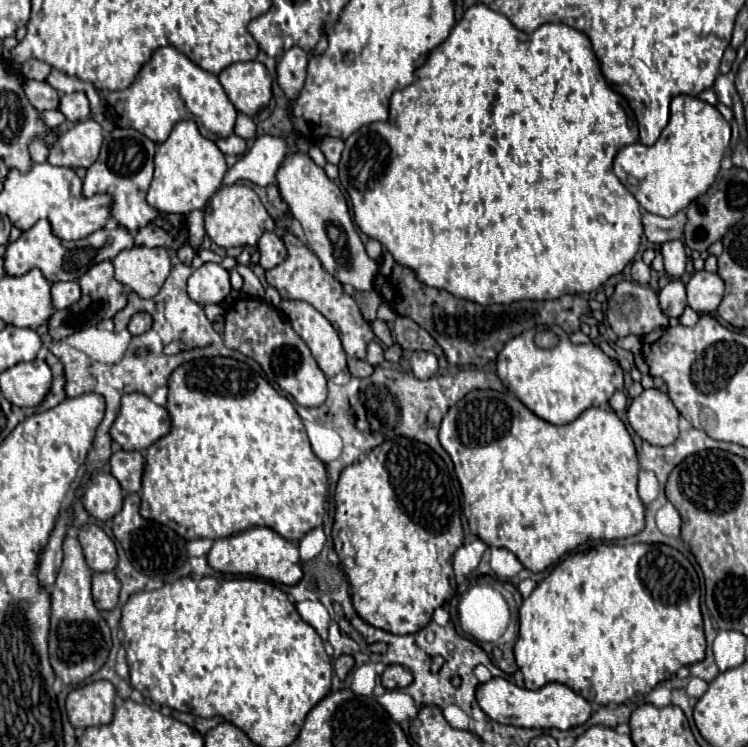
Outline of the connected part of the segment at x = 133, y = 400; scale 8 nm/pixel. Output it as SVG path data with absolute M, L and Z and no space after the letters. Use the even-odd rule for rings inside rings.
M129 393L121 399L121 409L109 435L125 451L145 451L161 439L169 427L171 419L165 407L151 403L151 399L141 393Z

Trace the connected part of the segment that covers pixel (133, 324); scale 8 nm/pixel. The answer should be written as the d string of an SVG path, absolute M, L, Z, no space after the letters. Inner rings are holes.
M135 313L135 315L131 317L127 329L129 329L131 335L141 335L141 333L145 333L151 325L153 325L153 319L151 319L149 313Z

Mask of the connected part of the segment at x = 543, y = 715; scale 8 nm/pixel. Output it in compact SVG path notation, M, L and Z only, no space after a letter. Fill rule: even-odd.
M497 677L497 679L491 679L489 683L479 685L477 701L487 717L491 717L497 723L515 725L515 727L567 731L571 727L583 725L593 715L591 703L561 683L547 683L545 687L537 689L537 691L529 691L529 689L517 687L515 683L511 683L507 679Z

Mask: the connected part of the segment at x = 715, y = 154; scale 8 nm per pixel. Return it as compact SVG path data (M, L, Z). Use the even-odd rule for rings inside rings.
M677 95L671 101L671 117L657 143L651 147L633 143L619 149L613 161L613 173L645 211L671 217L711 187L729 139L731 127L713 105L691 95Z

